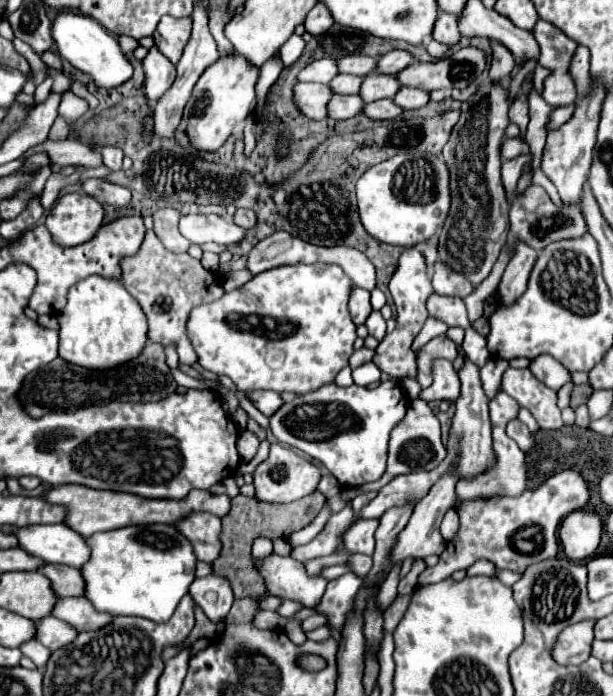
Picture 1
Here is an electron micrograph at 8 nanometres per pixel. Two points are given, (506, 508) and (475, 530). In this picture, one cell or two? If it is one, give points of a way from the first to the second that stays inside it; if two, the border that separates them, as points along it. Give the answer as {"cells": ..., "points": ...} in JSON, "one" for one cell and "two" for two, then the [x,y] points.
{"cells":"one","points":[[487,514]]}

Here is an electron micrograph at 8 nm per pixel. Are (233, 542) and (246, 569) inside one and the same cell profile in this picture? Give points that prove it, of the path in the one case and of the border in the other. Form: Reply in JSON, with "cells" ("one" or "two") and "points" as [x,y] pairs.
{"cells":"one","points":[[237,555]]}

